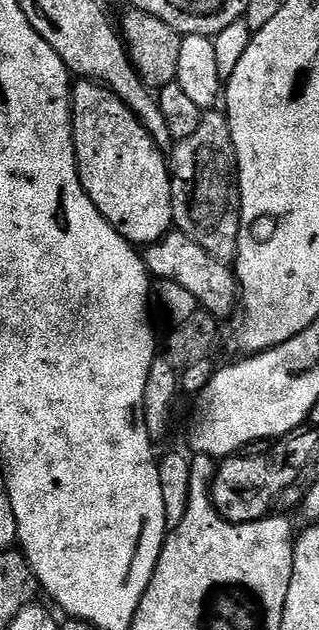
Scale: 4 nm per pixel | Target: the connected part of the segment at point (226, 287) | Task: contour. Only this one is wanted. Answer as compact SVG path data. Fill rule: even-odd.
M178 232L165 235L160 242L155 242L152 246L146 247L145 261L148 274L159 280L173 280L173 284L181 284L181 288L187 289L188 292L193 292L193 296L197 296L200 307L206 310L208 314L215 315L216 319L223 320L223 317L234 306L236 309L239 281L235 278L234 269L228 263L218 262L216 258L209 256L209 252L205 252L205 248L201 248L201 244L189 240L189 236Z

